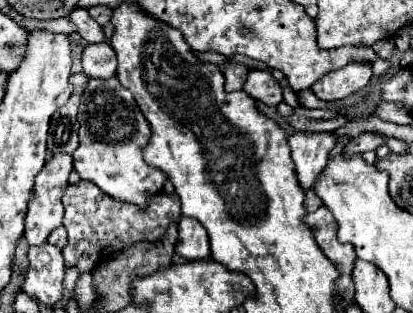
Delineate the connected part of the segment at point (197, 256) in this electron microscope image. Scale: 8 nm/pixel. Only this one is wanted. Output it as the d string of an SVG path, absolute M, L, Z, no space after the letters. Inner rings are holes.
M185 216L179 220L179 238L175 244L175 254L187 260L207 260L209 258L207 232L199 222L185 218Z

